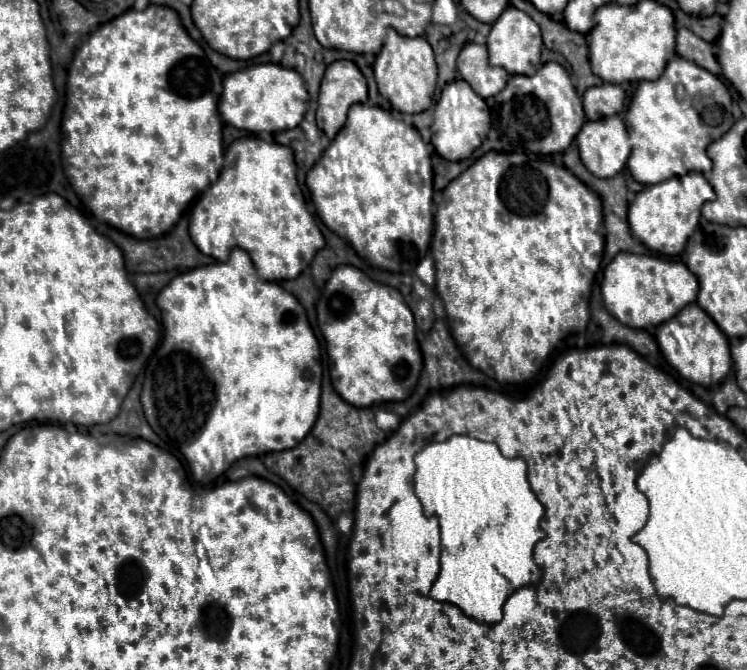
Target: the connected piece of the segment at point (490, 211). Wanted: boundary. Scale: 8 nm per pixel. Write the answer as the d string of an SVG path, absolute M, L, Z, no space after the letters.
M487 152L475 164L471 164L465 172L461 172L455 180L447 184L443 190L443 202L437 206L435 212L435 234L431 242L431 252L435 258L437 282L435 290L443 300L447 312L447 326L459 346L459 350L469 358L469 364L477 370L485 372L487 376L495 378L497 382L511 382L519 384L531 380L547 360L549 352L555 344L567 336L569 332L585 330L589 322L589 296L595 274L601 268L605 236L603 236L603 206L601 196L591 190L585 182L581 182L573 172L565 170L565 166L557 166L551 162L543 162L533 154L517 154L517 152Z

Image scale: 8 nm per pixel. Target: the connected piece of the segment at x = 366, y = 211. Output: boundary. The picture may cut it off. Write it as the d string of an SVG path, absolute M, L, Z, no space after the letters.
M353 104L345 126L330 140L327 150L309 170L305 184L310 198L305 199L310 206L315 206L316 215L323 224L347 240L363 260L391 272L413 272L429 250L433 230L433 151L432 145L423 142L413 126L394 117L391 111L379 106Z

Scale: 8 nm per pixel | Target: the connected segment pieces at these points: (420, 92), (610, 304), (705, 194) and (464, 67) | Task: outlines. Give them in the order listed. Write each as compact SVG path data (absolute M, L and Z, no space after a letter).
M391 28L387 32L381 52L375 58L373 72L375 72L375 80L377 80L381 96L387 98L395 110L415 114L415 112L423 112L431 106L431 102L433 102L431 96L433 96L435 84L437 84L437 66L435 66L433 50L431 50L429 42L425 40L425 36L411 38L411 36L399 34Z
M621 252L605 268L601 284L603 304L621 324L631 328L649 328L665 322L697 298L697 276L683 262L669 262L655 256Z
M689 172L685 176L645 186L629 206L629 228L633 230L633 236L639 238L650 251L663 256L677 256L683 252L689 234L693 234L699 224L703 202L713 198L715 190L699 172Z
M475 42L463 46L457 58L458 77L467 80L481 98L491 98L499 94L507 84L507 70L501 66L491 66L487 58L487 48Z

